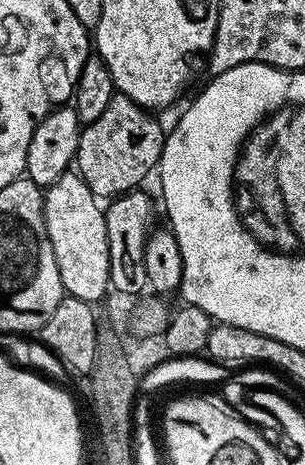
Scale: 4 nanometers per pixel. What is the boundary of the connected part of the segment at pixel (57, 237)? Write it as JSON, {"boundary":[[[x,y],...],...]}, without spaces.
{"boundary":[[[78,173],[60,177],[53,186],[46,188],[43,197],[43,220],[53,245],[53,257],[57,257],[63,290],[70,298],[92,305],[105,298],[111,287],[107,216],[104,208],[98,205],[97,196]]]}

